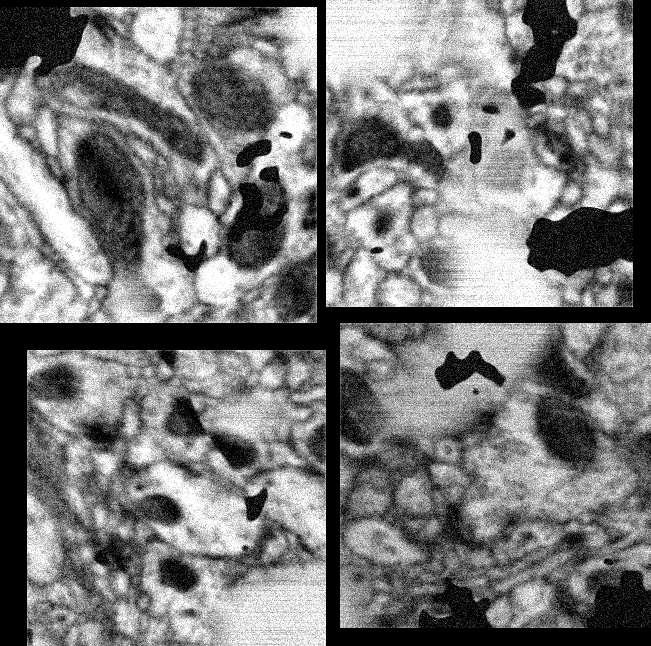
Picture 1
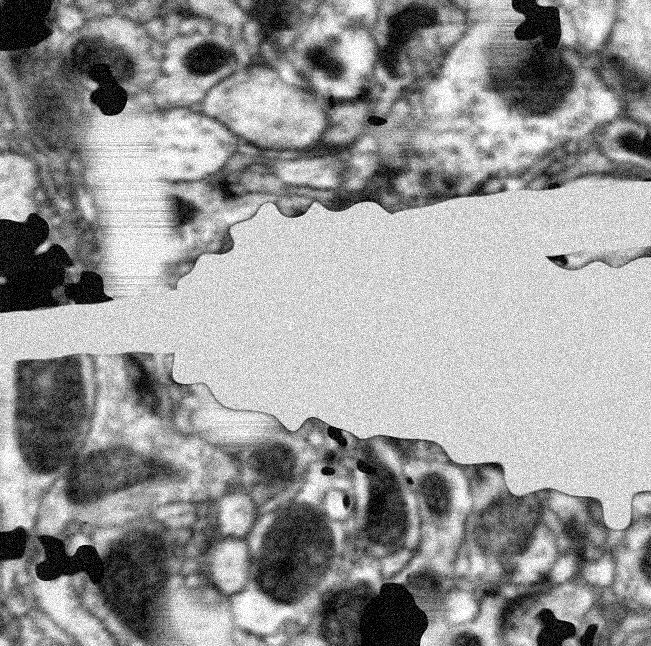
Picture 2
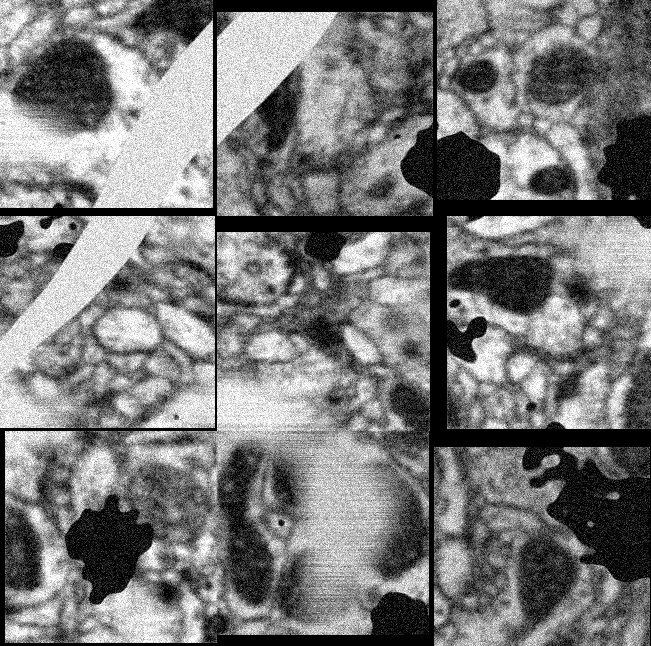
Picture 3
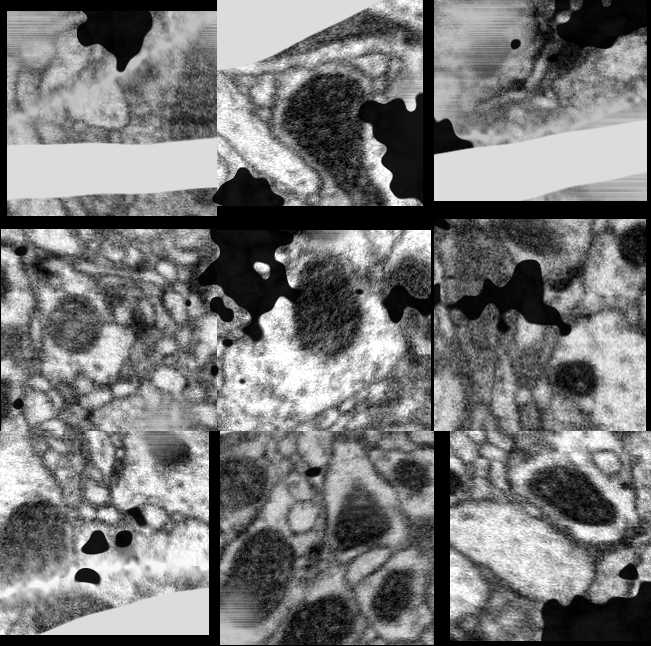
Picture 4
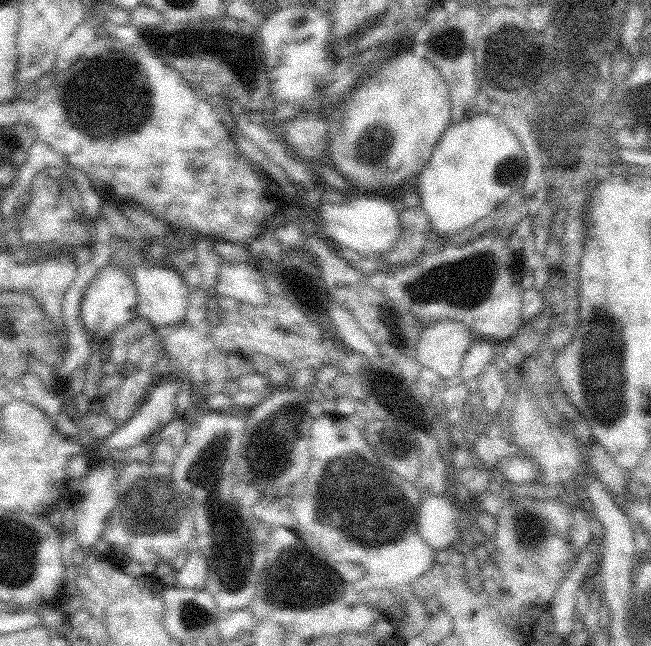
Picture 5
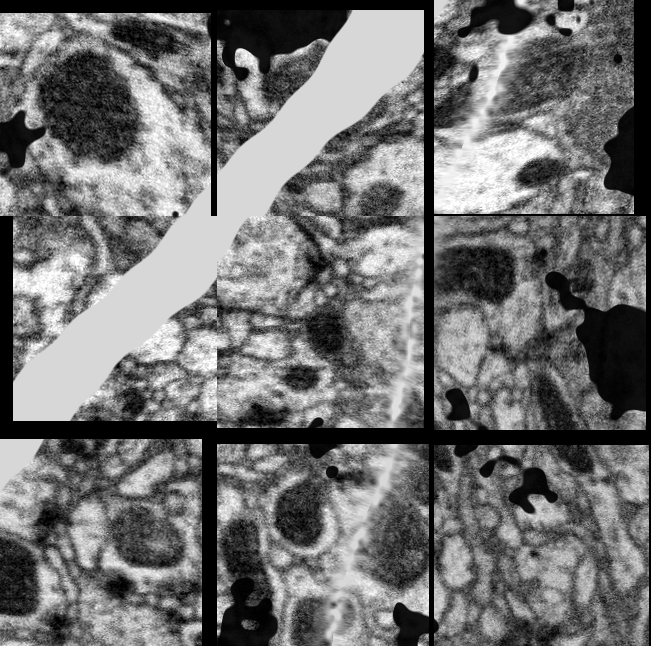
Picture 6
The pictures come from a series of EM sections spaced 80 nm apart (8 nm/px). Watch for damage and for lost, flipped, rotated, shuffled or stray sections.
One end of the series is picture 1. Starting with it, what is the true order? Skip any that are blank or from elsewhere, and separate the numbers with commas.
1, 4, 2, 3, 5, 6

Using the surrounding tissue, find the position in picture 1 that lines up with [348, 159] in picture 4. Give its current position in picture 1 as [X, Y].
[133, 256]

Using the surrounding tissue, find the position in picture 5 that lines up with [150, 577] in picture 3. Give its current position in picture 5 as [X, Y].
[133, 568]

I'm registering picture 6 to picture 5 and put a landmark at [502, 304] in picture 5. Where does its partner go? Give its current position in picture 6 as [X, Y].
[523, 310]

